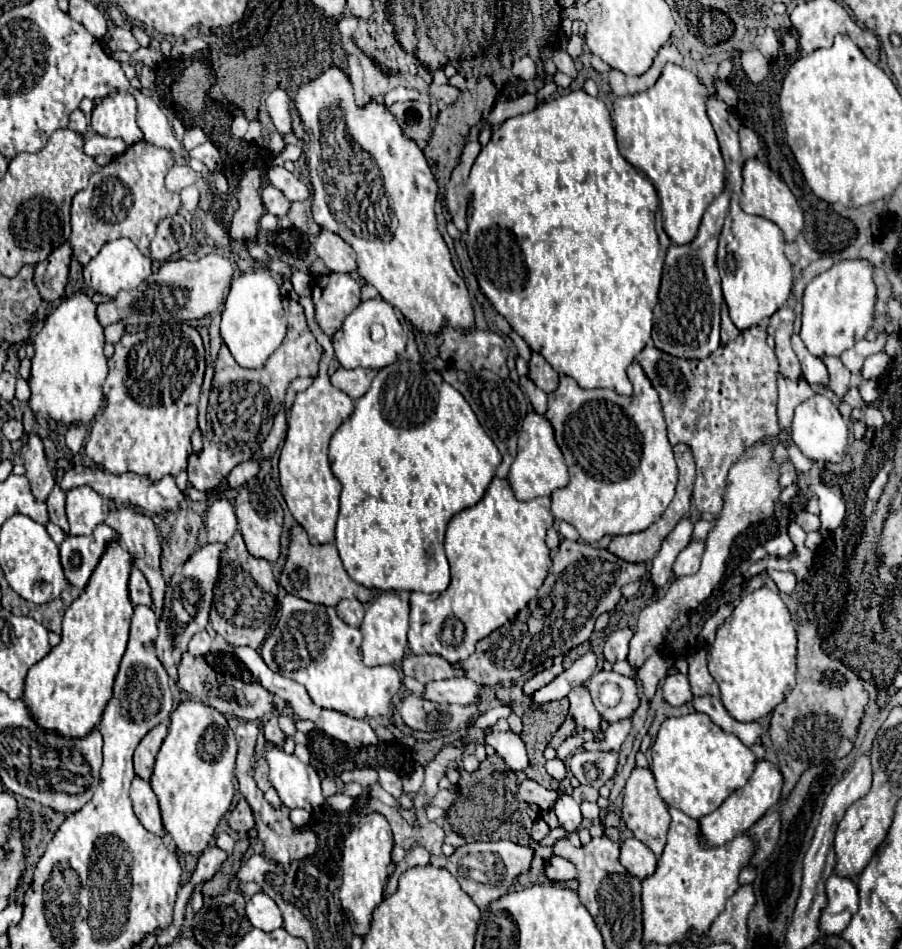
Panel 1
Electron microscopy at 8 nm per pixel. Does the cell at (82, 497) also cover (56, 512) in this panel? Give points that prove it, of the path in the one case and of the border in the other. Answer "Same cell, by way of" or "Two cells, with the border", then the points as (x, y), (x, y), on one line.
Two cells, with the border (66, 493), (65, 511), (69, 522), (70, 535)

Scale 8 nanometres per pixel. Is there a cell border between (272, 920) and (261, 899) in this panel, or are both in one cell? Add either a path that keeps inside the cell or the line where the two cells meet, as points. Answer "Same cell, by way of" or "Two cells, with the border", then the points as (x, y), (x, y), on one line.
Same cell, by way of (267, 910)

